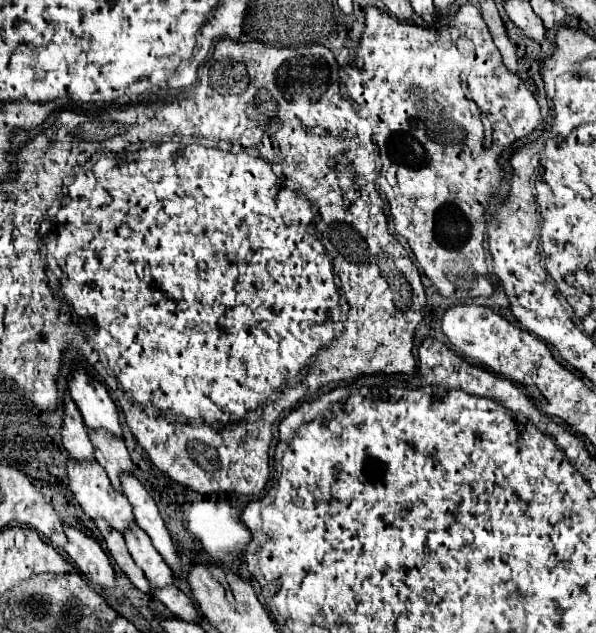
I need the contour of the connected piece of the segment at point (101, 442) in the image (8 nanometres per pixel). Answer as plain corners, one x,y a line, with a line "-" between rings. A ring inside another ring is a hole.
88,431
90,439
92,439
92,445
94,445
94,455
96,455
96,461
106,469
112,485
116,491
124,493
122,491
122,483
120,483
120,475
122,473
130,473
134,475
134,463
128,455
128,449
122,441
118,441
116,437
110,437
110,433
92,433

